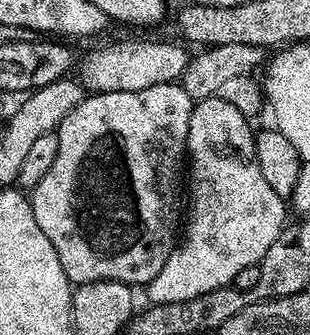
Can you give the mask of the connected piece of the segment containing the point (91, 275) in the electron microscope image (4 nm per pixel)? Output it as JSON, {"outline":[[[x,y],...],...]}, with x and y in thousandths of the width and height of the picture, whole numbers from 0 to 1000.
{"outline":[[[590,248],[513,251],[442,275],[313,275],[274,284],[268,304],[216,346],[181,394],[187,412],[187,472],[148,531],[100,564],[97,594],[110,651],[123,675],[135,675],[135,699],[161,710],[161,734],[187,758],[200,782],[200,806],[235,851],[287,848],[319,836],[365,836],[416,854],[471,854],[535,794],[535,770],[548,770],[555,743],[574,725],[574,684],[587,669],[587,621],[581,633],[581,558],[600,549],[600,457],[606,448],[606,379],[626,304],[613,281],[600,281]]]}

